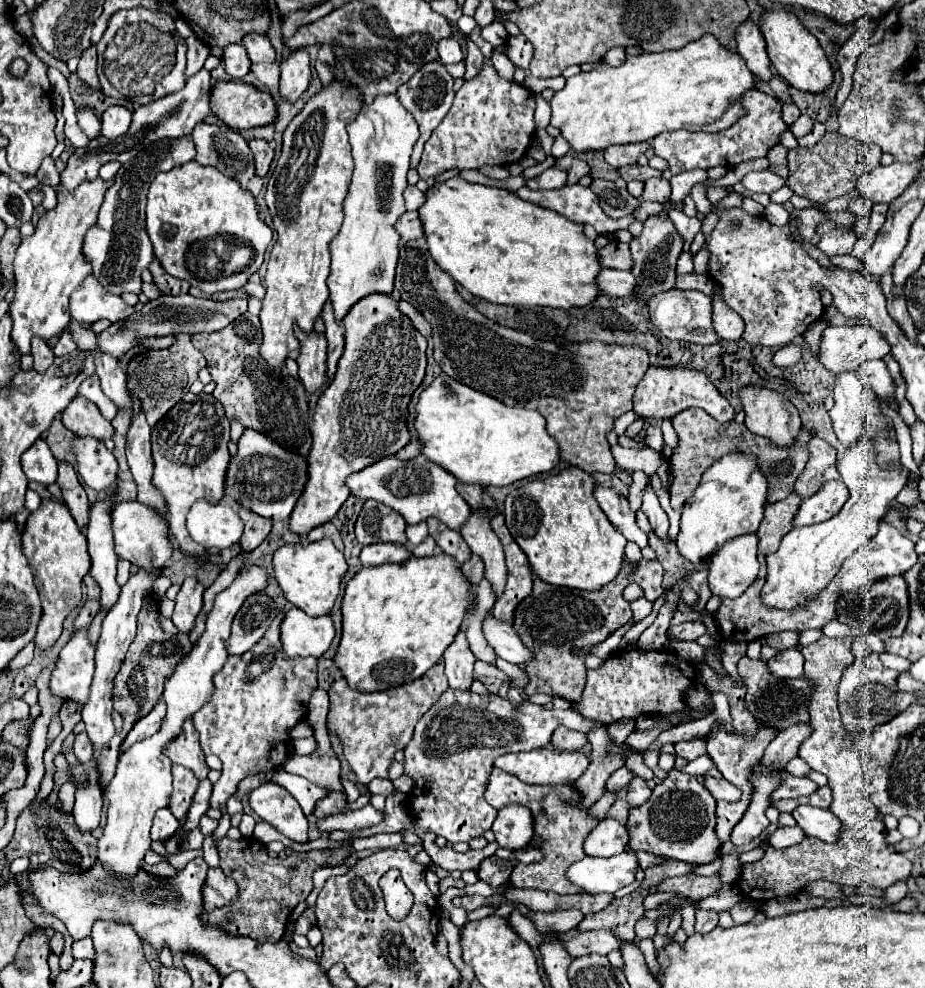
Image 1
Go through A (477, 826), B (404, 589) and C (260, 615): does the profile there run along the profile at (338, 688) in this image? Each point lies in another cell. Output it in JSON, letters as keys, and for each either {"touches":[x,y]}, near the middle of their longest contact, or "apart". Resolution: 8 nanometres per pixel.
{"A":{"touches":[424,714]},"B":{"touches":[387,688]},"C":"apart"}

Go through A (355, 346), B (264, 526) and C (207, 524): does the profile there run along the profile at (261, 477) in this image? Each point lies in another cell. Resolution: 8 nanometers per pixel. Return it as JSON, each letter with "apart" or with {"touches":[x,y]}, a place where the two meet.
{"A":{"touches":[303,488]},"B":{"touches":[254,513]},"C":{"touches":[231,504]}}

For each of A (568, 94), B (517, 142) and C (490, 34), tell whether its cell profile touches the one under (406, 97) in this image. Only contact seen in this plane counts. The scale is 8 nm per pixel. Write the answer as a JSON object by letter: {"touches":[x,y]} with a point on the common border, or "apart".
{"A":"apart","B":{"touches":[434,129]},"C":"apart"}

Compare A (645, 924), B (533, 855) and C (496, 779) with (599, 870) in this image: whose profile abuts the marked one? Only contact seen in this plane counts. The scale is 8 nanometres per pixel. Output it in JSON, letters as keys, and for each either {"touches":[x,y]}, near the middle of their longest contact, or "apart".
{"A":"apart","B":"apart","C":{"touches":[570,880]}}

